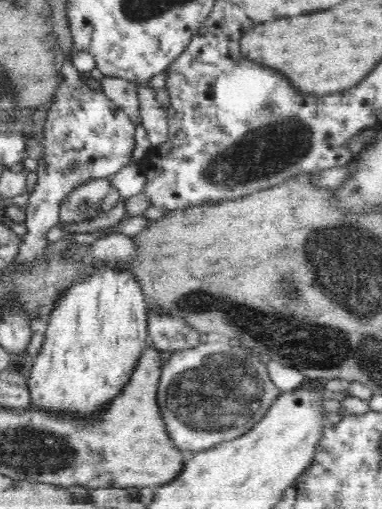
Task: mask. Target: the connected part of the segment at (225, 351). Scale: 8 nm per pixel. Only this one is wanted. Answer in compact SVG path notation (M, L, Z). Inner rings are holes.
M208 341L172 353L168 361L162 365L157 400L174 445L192 454L247 433L267 413L271 403L281 393L282 391L271 380L266 363L259 355L239 349L235 347L235 343Z

